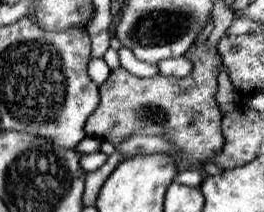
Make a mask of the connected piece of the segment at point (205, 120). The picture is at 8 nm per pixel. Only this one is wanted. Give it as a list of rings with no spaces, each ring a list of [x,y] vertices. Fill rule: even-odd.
[[[207,42],[191,48],[187,58],[193,62],[193,72],[187,78],[165,78],[157,74],[153,78],[137,78],[127,70],[119,68],[109,74],[101,84],[101,102],[95,112],[87,118],[85,132],[111,142],[115,148],[131,136],[155,134],[169,140],[175,146],[171,158],[177,170],[187,170],[191,164],[207,164],[219,154],[225,144],[221,134],[221,110],[215,100],[217,78],[215,68],[221,64],[217,50],[211,50]]]

